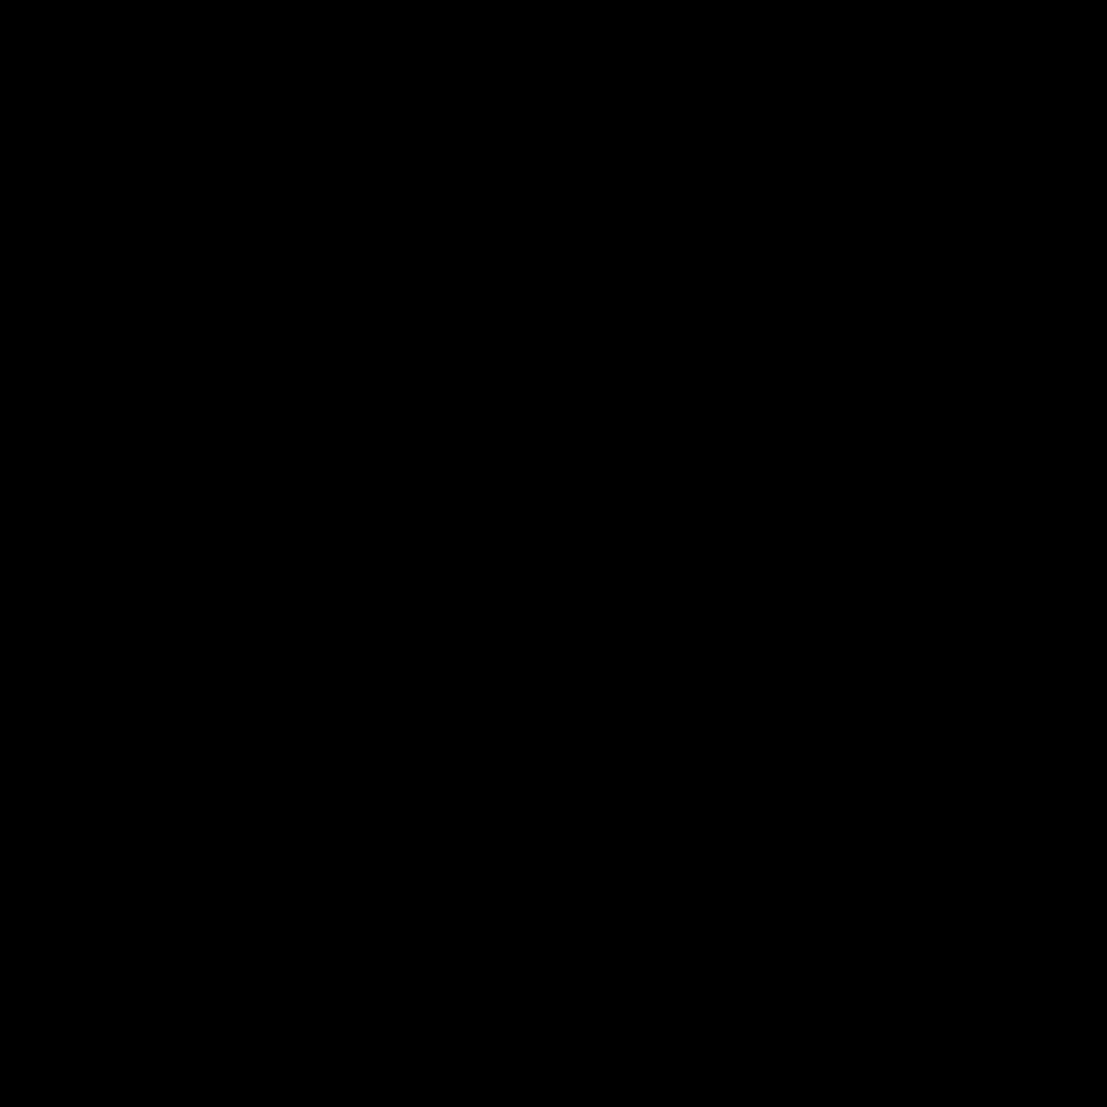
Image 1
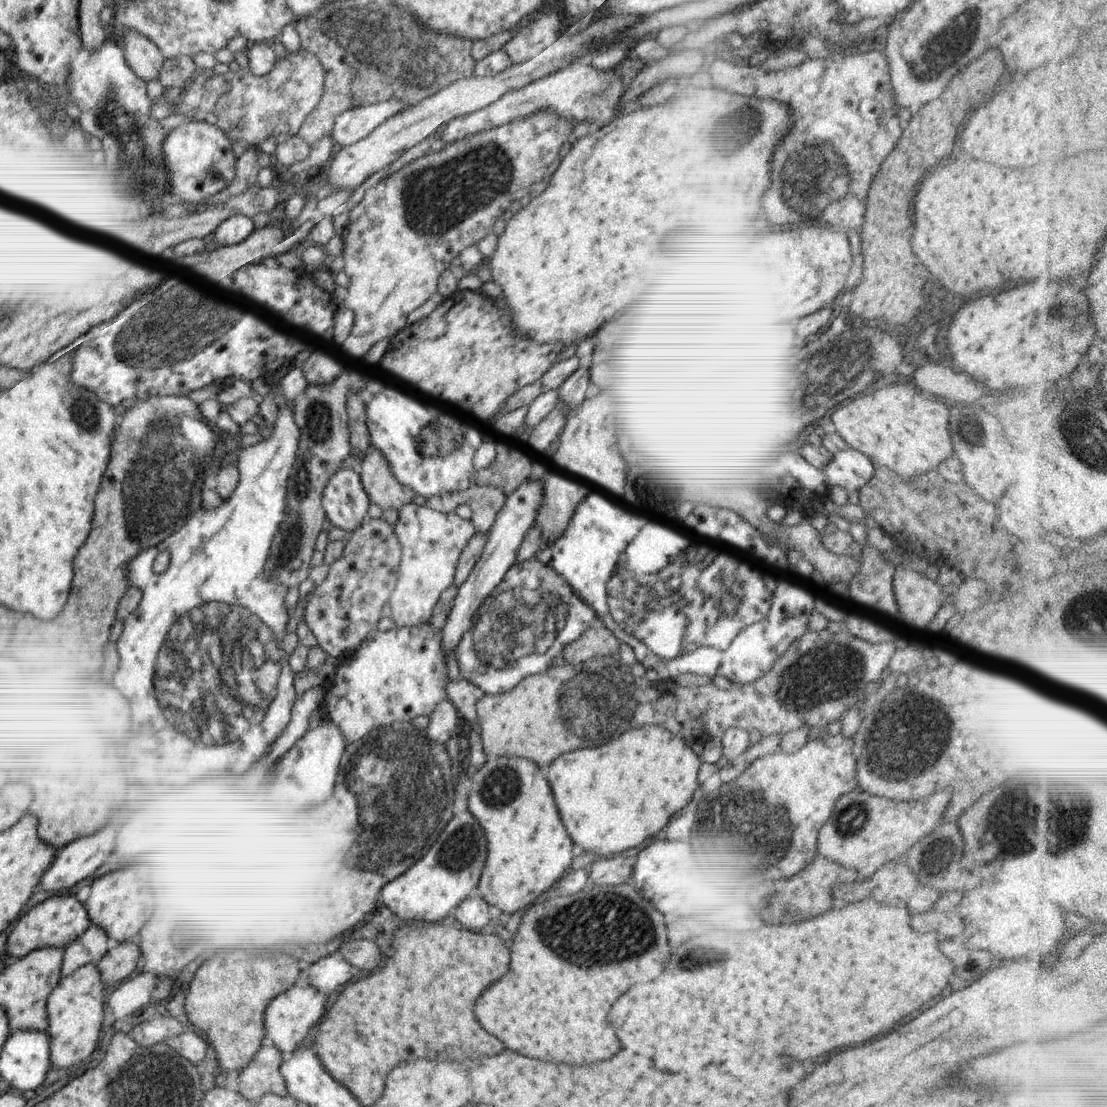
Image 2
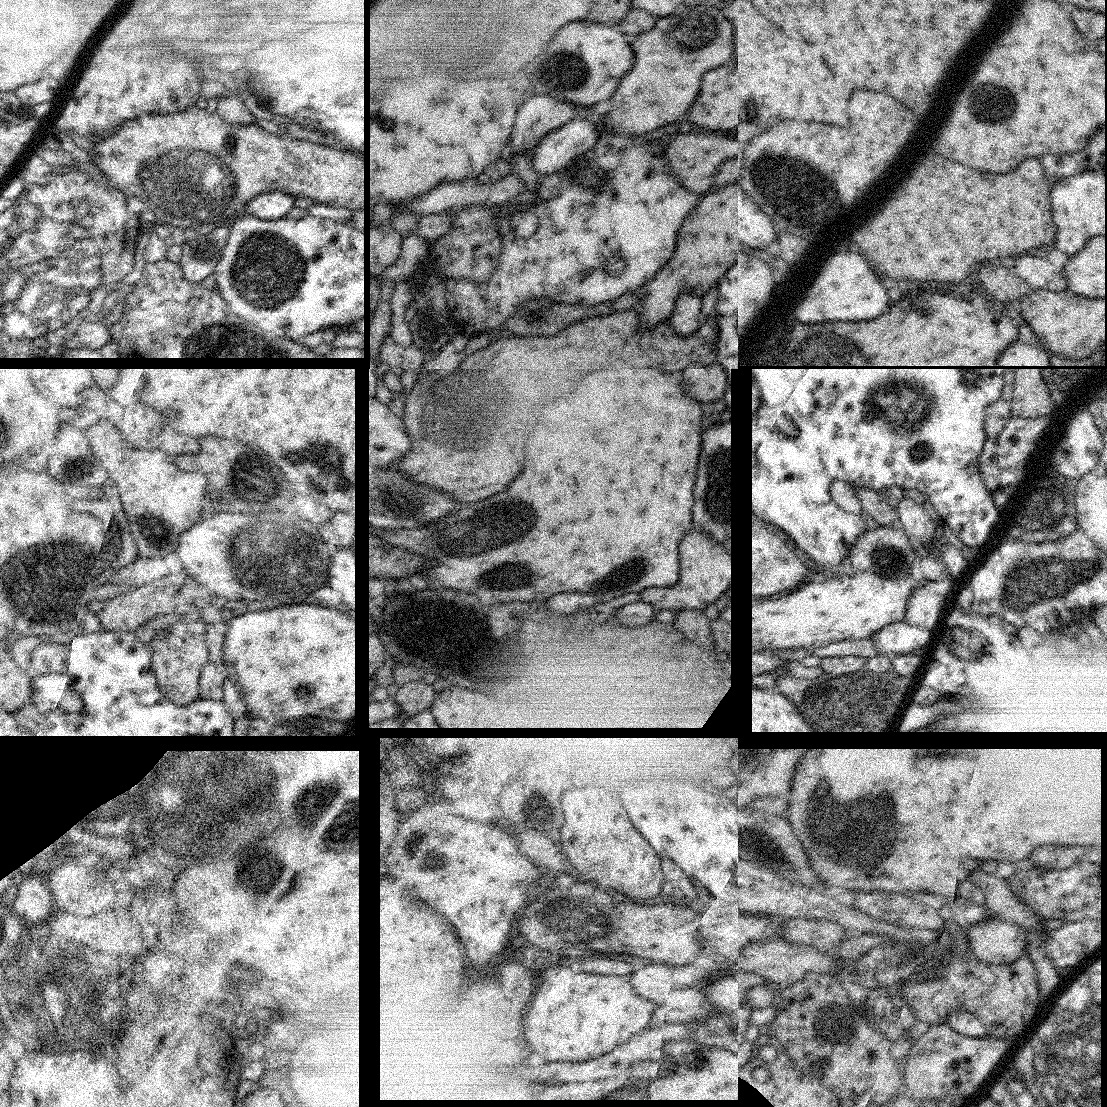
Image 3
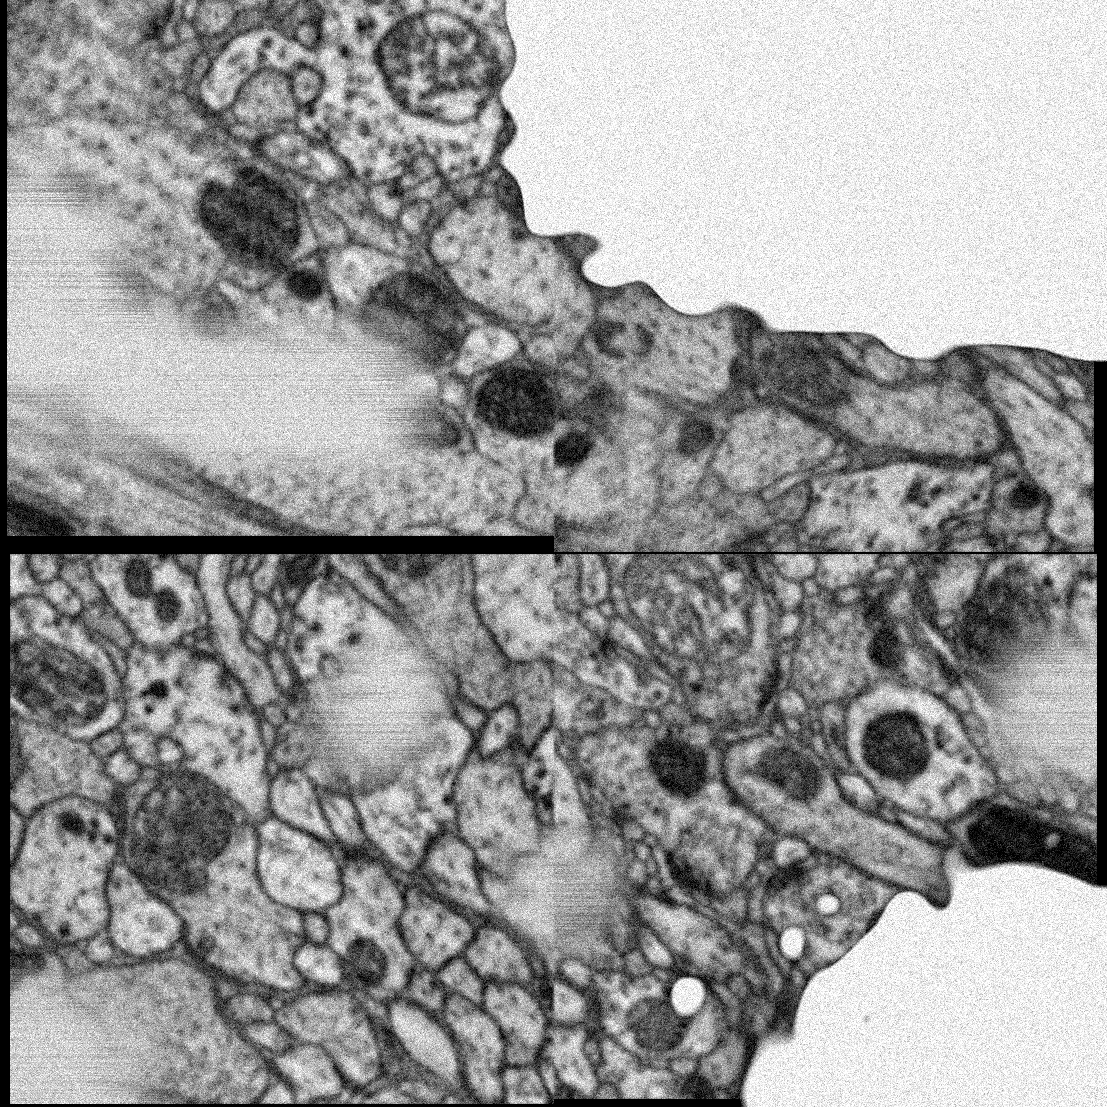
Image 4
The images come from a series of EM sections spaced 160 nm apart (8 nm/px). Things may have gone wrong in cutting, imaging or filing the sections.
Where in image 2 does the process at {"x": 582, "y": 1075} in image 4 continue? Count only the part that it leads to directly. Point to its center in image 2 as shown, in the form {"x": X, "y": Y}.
{"x": 520, "y": 512}

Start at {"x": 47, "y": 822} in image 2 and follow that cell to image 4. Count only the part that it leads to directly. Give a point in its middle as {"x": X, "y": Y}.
{"x": 496, "y": 817}

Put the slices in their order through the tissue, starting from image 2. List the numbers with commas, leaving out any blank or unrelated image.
2, 4, 3

